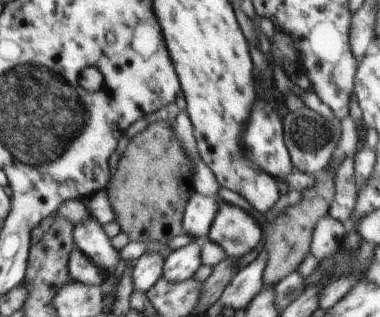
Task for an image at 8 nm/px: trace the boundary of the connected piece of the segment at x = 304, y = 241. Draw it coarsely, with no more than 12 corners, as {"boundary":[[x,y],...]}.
{"boundary":[[332,167],[273,223],[262,221],[268,252],[263,287],[296,272],[311,253],[319,219],[335,196]]}

